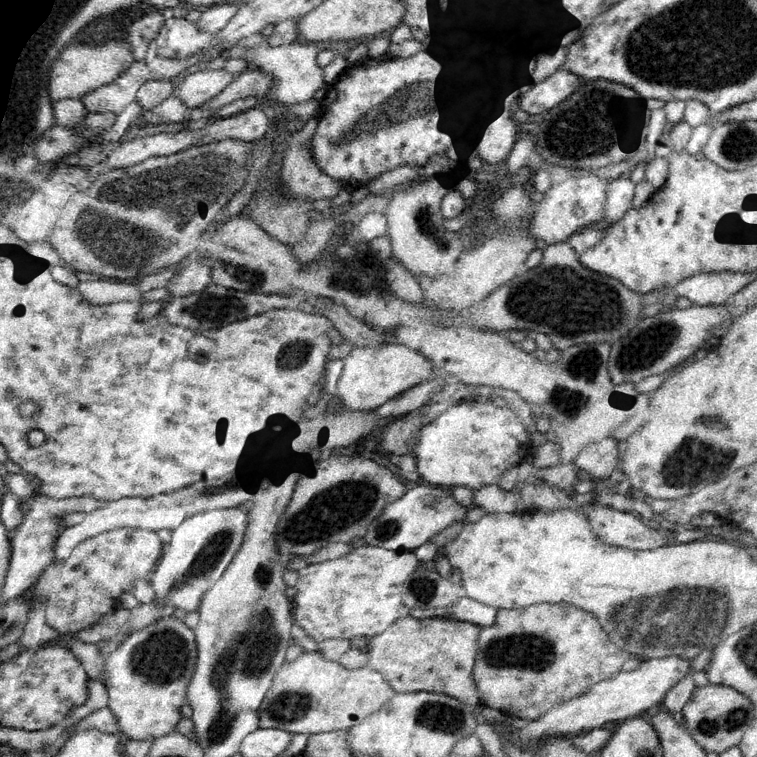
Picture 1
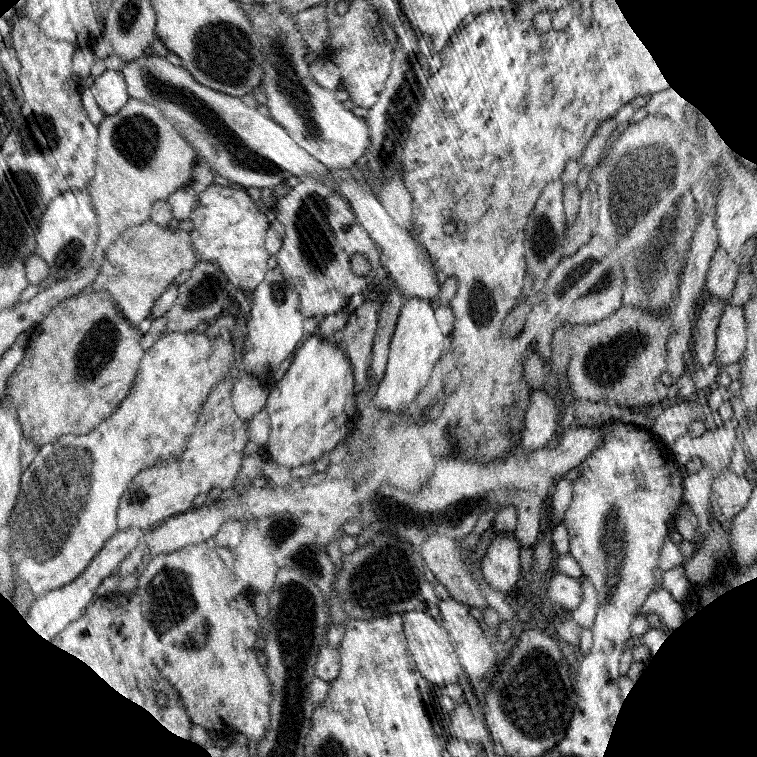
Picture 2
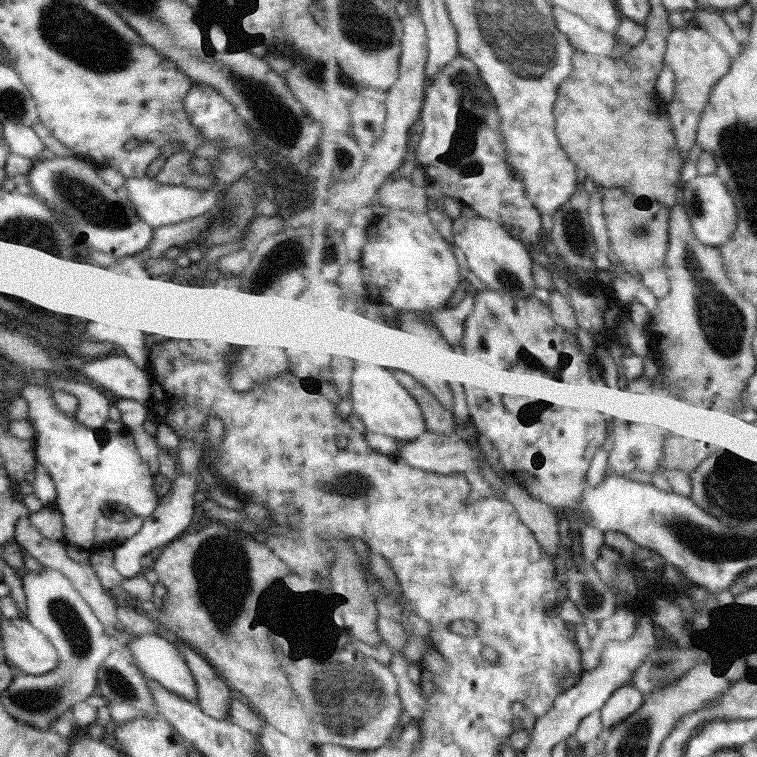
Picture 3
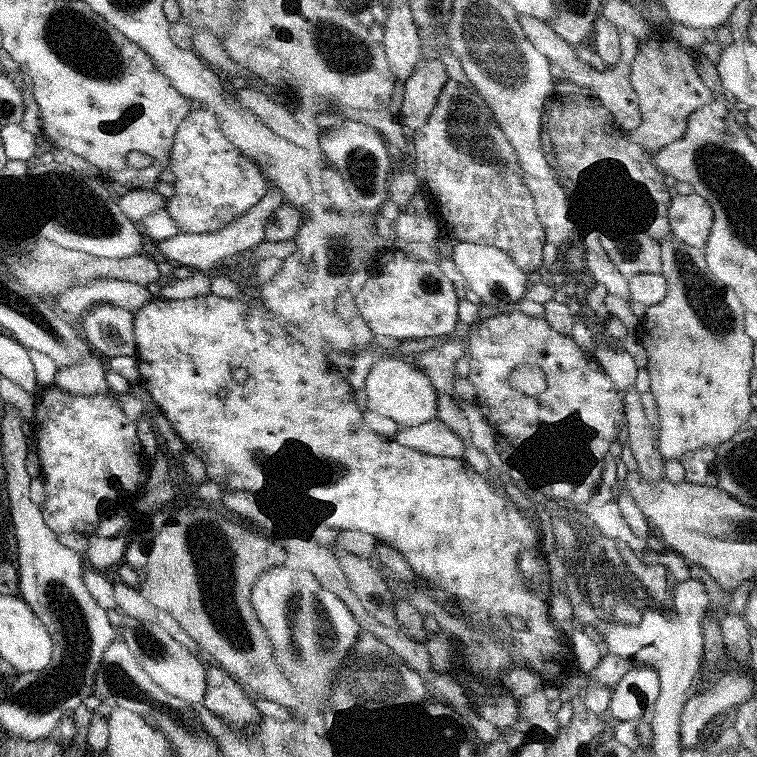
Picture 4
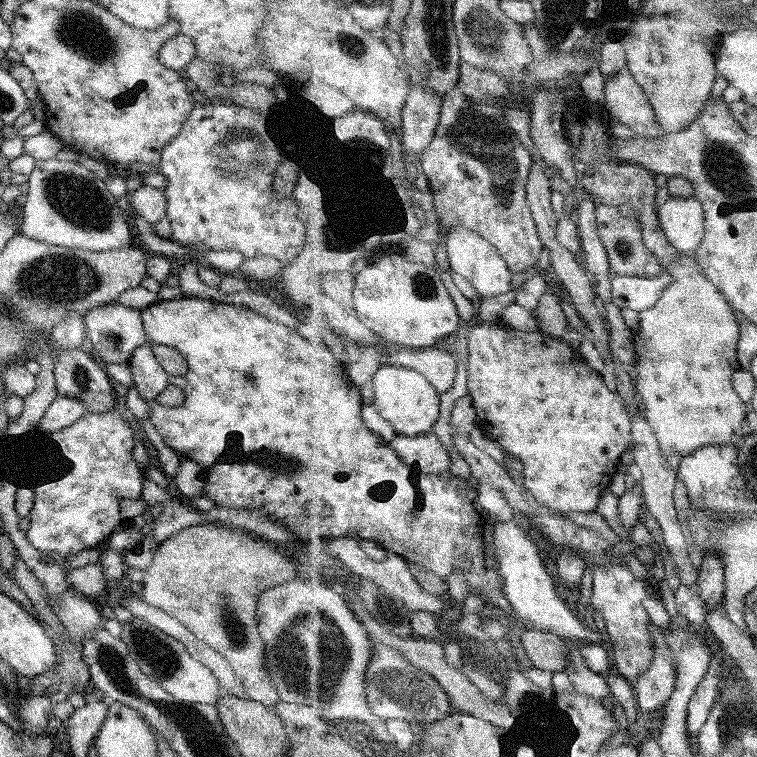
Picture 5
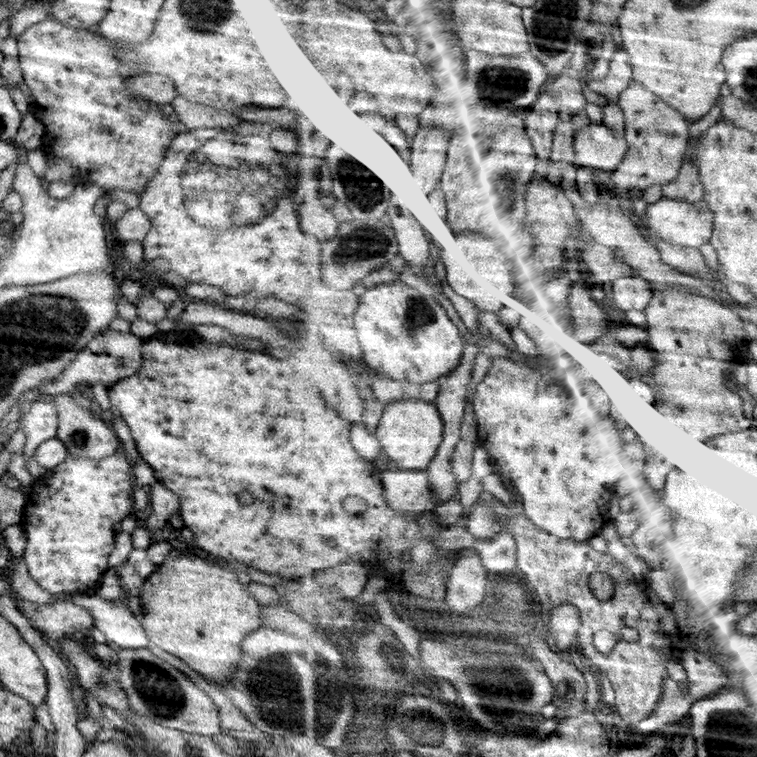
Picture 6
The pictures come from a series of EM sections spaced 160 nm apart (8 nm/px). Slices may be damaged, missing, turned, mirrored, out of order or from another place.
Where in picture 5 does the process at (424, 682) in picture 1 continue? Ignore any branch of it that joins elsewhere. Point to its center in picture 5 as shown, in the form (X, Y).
(623, 237)

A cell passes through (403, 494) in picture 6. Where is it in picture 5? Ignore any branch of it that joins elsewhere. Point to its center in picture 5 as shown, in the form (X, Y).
(426, 454)

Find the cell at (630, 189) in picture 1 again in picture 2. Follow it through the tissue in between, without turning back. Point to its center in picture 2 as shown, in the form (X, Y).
(436, 659)

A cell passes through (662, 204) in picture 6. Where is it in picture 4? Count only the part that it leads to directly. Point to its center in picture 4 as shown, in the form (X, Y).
(692, 216)

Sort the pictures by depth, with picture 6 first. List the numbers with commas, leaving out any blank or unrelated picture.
6, 5, 4, 3, 2, 1

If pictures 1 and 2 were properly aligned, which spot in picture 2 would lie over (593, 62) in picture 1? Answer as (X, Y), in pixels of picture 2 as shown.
(583, 709)

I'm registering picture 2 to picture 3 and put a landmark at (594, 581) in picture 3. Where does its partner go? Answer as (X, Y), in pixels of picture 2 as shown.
(395, 86)

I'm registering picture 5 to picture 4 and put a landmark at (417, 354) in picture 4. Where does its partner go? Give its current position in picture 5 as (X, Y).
(414, 353)

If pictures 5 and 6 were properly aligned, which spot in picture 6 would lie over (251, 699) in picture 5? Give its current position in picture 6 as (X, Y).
(247, 730)

